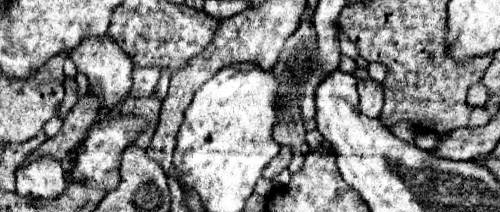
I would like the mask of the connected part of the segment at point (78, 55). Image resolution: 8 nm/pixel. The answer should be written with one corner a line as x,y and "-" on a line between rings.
104,34
104,36
92,36
88,40
84,40
80,46
76,46
70,54
70,58
74,60
78,72
86,74
90,80
90,88
94,94
100,96
102,100
102,110
108,110
112,106
116,106
124,96
128,96
130,88
132,88
132,58
120,48
120,44

